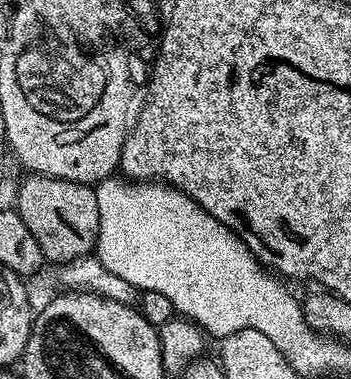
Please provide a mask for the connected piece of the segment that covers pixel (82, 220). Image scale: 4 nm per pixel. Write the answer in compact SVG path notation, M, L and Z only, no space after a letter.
M30 173L18 185L16 212L20 215L20 219L24 219L28 231L32 231L36 243L40 243L40 251L47 262L65 263L89 257L95 252L100 231L100 207L91 186L59 177L46 177L43 173Z

